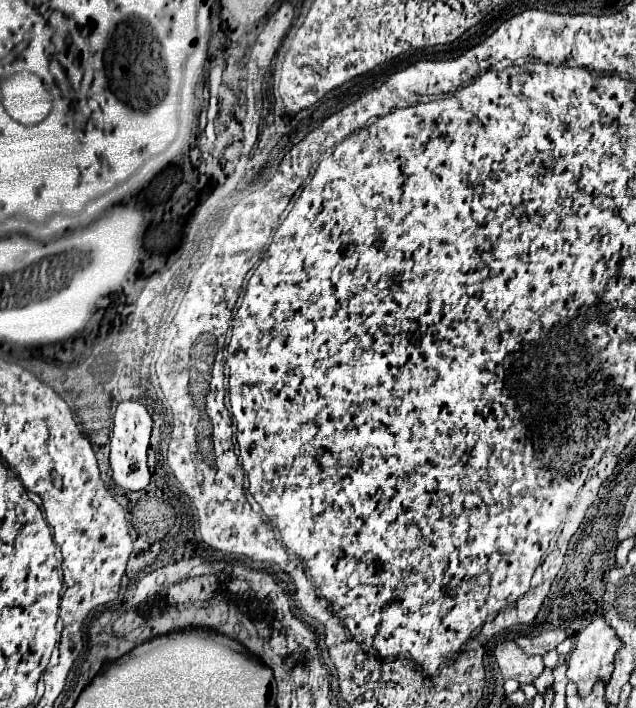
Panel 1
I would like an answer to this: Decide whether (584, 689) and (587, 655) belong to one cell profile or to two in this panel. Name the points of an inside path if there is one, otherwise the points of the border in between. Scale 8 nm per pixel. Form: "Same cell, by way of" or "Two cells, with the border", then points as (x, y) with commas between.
Same cell, by way of (586, 672)

